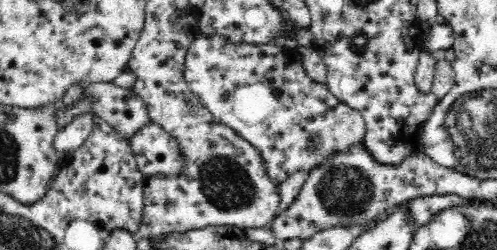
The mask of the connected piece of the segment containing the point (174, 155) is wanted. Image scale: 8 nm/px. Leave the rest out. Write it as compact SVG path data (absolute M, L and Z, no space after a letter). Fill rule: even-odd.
M154 122L139 127L128 142L145 177L180 172L183 158L176 141Z

